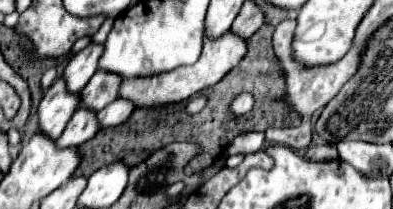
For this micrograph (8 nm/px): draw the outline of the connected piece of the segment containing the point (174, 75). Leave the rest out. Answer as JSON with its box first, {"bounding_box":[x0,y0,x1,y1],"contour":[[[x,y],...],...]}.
{"bounding_box":[117,31,247,109],"contour":[[[227,31],[223,37],[219,37],[215,41],[213,39],[203,41],[203,53],[197,63],[193,63],[189,67],[173,69],[169,73],[161,73],[155,77],[147,77],[147,79],[127,79],[125,83],[121,83],[117,97],[131,101],[135,105],[135,109],[141,109],[141,107],[159,109],[159,107],[169,107],[169,105],[181,103],[181,101],[189,99],[191,95],[219,83],[235,65],[239,65],[239,61],[243,59],[245,53],[247,53],[245,41],[237,35],[231,35],[231,31]]]}

